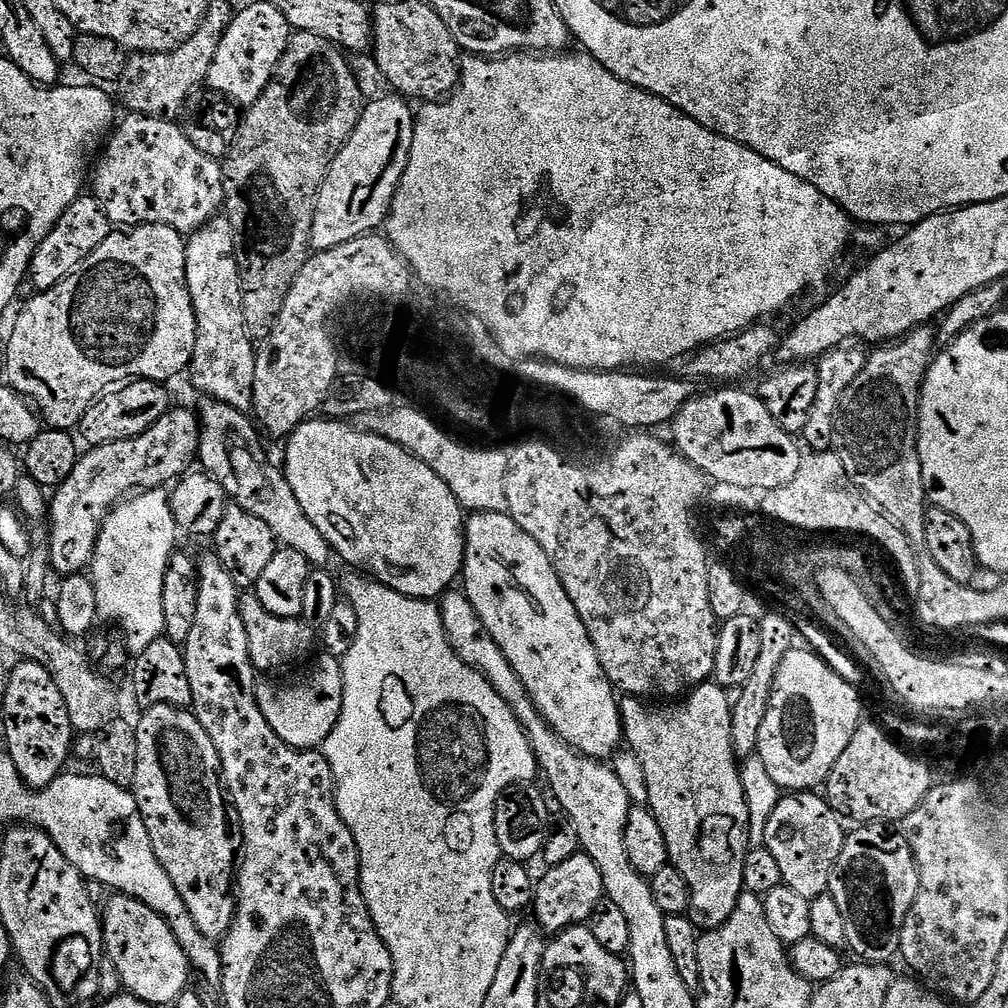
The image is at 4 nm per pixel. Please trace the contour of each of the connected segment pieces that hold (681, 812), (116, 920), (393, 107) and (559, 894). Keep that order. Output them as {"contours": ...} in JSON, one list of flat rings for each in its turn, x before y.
{"contours":[[[709,682,693,689,687,698,681,699,679,702,669,703,672,704,670,706,651,704,639,697,623,697,620,700,620,719,624,722,624,740,626,744,632,747,632,752,636,755,637,762,644,767,644,784,648,787,647,807,650,809,652,815,656,817,658,826,662,830,671,867,678,869,682,874,682,878,686,878,686,886,692,895,690,919,693,926,701,933,715,932,716,929,722,927,730,916,734,914,736,904,739,903,741,896,745,895,746,892,744,867,745,857,750,851,750,845,748,845,748,826,750,827,750,819,748,802,743,790,745,777,740,774,740,768,738,766,740,764,738,763,734,746,732,745,733,701,730,698,728,700,728,696,729,693,721,688,720,685,715,682]],[[116,894,113,897,102,908,103,951,112,959,121,982,131,995,146,1001,149,1006,175,1005,189,987,188,972,190,976,190,965,182,946,178,946,178,938,167,922,150,910,150,906,133,896]],[[396,96,369,99,348,145,336,156,316,200,312,248,325,252,377,231,389,219,416,133,414,108]],[[577,854,539,878,535,885,534,920,545,933,563,934,591,921,604,899,604,883,598,866,594,866,590,857]]]}

